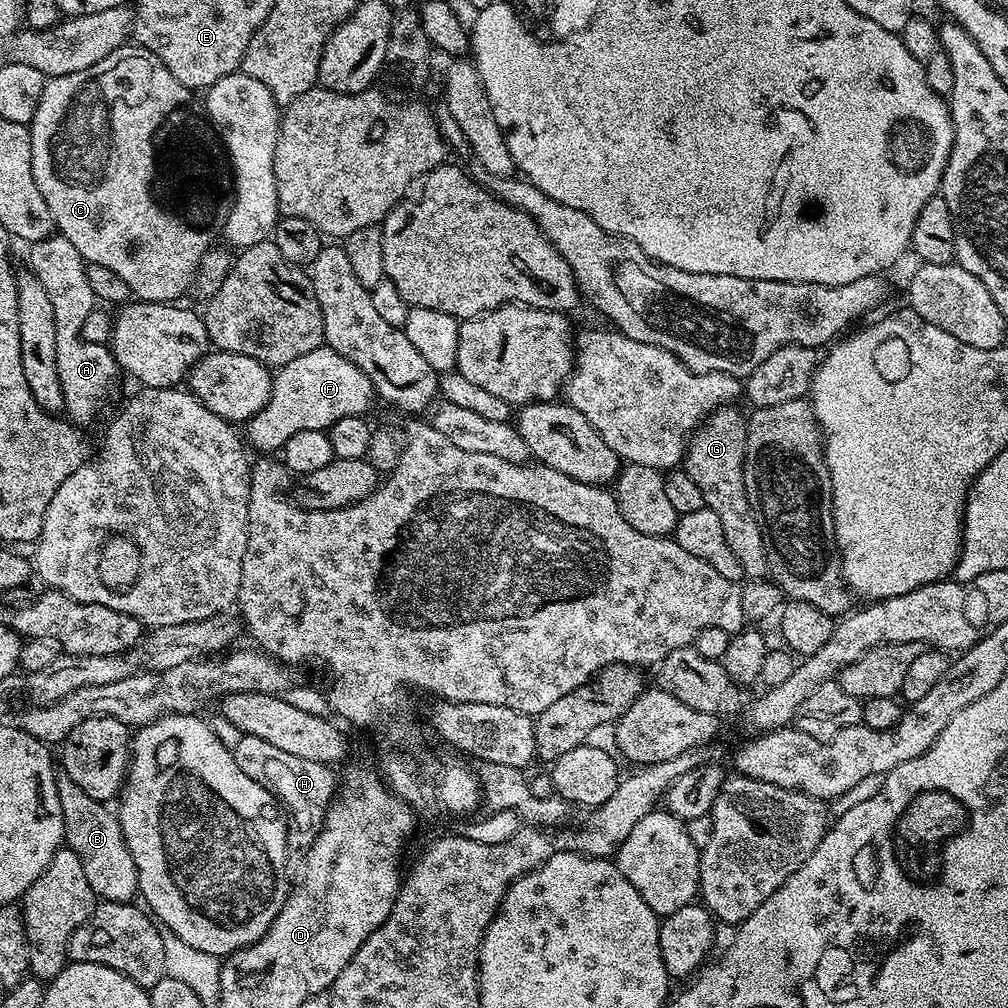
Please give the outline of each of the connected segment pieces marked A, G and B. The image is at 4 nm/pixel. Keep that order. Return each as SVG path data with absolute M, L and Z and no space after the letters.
M53 234L27 249L27 267L42 282L54 306L54 326L58 330L58 382L62 382L64 412L73 425L92 424L104 408L104 399L112 392L118 365L108 344L86 342L82 338L82 322L90 318L98 301L90 290L86 261L78 254L78 246L66 237Z
M736 406L716 408L712 413L696 425L695 432L686 440L686 451L682 461L685 472L694 478L698 490L702 490L704 507L714 510L718 514L718 522L722 522L722 534L726 534L726 543L730 550L734 550L734 556L738 562L742 562L742 570L748 580L763 580L769 575L768 555L762 538L762 530L754 518L754 510L748 501L746 494L746 482L744 481L744 452L748 449L748 421L745 413L740 413Z
M57 775L56 785L62 802L64 815L64 839L67 847L78 854L78 862L82 862L82 870L86 873L86 882L90 882L90 890L101 901L122 902L135 901L140 891L138 870L134 866L134 858L130 854L130 846L126 846L126 838L122 834L120 817L112 812L107 803L90 798L78 782L68 776Z

